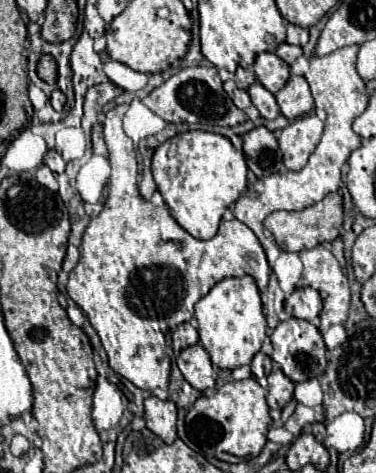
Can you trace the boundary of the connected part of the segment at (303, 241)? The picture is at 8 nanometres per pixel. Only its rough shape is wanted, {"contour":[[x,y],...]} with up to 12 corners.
{"contour":[[343,199],[265,219],[281,251],[313,249],[343,231]]}

